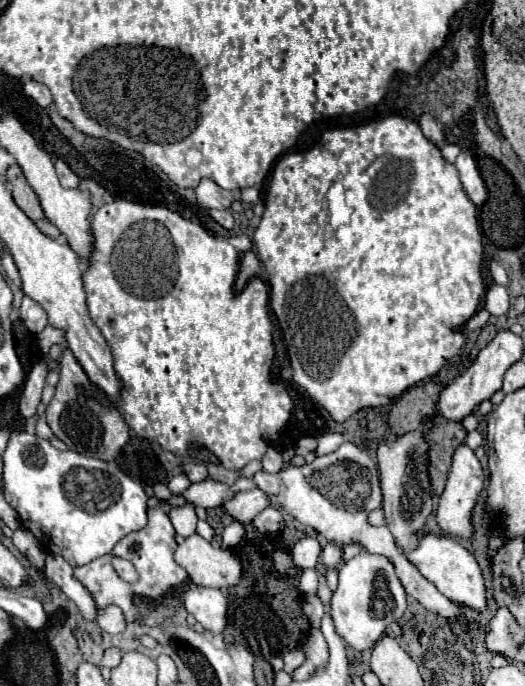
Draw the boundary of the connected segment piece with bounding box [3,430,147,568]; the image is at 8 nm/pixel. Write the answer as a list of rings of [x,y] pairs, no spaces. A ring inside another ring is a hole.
[[[25,430],[9,436],[3,454],[3,496],[41,546],[51,554],[63,556],[75,568],[109,554],[123,536],[147,524],[147,494],[143,486],[123,474],[115,462],[87,458],[71,450],[61,452],[49,440],[27,434]],[[75,466],[105,474],[105,492],[97,492],[91,498],[91,508],[75,506],[65,494],[63,480]]]

